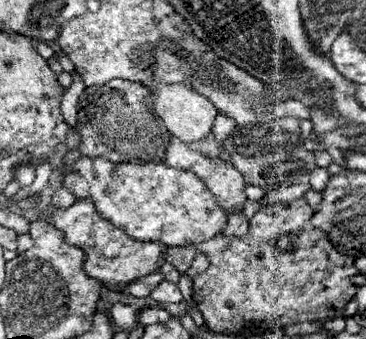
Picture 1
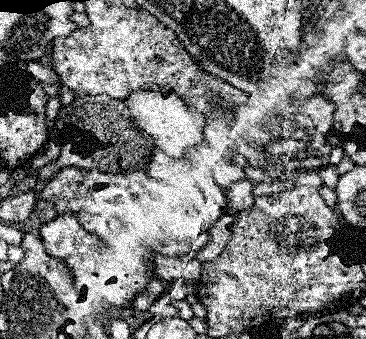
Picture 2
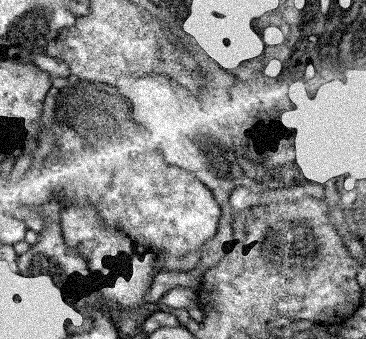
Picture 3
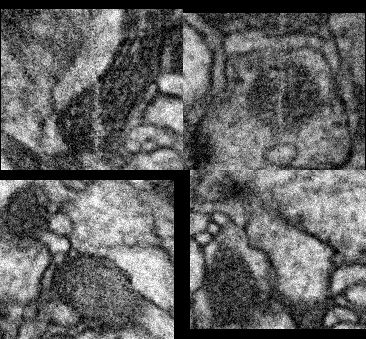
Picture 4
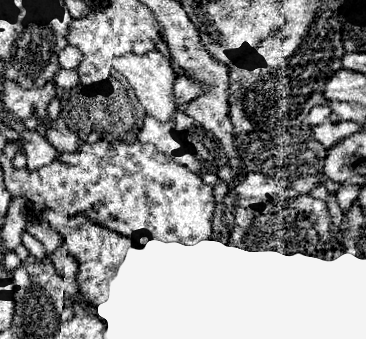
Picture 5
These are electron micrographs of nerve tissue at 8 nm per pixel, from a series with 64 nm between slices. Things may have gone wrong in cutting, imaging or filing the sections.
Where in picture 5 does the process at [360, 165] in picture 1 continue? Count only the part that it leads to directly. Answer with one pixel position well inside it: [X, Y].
[331, 131]

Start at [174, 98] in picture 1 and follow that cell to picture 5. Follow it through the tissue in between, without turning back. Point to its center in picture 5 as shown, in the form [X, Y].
[150, 75]

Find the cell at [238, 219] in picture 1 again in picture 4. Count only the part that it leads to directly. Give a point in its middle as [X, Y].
[246, 42]

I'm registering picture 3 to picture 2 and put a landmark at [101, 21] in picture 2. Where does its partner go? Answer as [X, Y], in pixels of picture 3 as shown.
[102, 9]

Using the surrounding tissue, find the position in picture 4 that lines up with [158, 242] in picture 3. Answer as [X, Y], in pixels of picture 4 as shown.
[338, 236]

